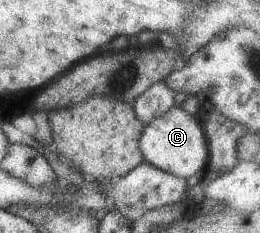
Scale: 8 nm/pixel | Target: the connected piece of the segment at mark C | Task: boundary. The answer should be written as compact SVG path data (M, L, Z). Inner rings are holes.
M171 107L165 114L155 117L144 127L139 137L139 148L149 164L187 179L199 170L206 171L209 164L209 149L198 116L192 116L182 107Z

